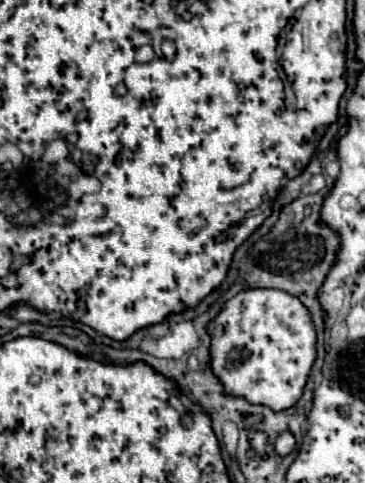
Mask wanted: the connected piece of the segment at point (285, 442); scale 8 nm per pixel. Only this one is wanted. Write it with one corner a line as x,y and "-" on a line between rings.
289,431
282,432
275,440
274,449
279,455
289,455
295,449
295,435

